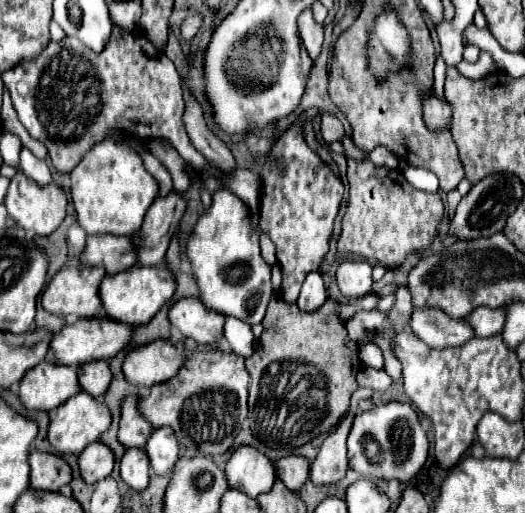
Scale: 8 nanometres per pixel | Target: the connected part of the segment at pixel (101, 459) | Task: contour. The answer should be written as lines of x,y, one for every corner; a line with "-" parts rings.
101,441
87,445
87,449
83,449
83,455
79,455
81,475
87,483
95,483
109,477
113,465
115,465
115,453

